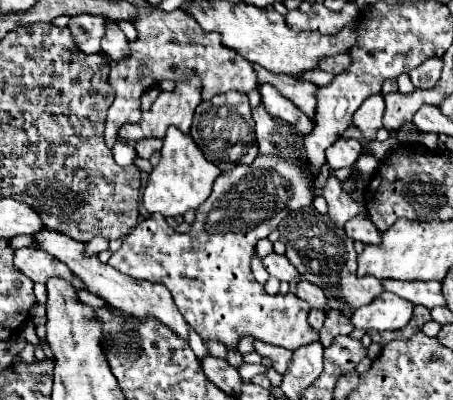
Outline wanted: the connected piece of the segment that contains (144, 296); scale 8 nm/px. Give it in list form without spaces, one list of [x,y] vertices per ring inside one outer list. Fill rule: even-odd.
[[[43,231],[43,233],[35,233],[37,237],[37,245],[39,249],[51,253],[53,257],[57,257],[61,263],[65,263],[77,277],[81,277],[81,281],[87,285],[87,289],[95,295],[101,295],[111,307],[121,309],[125,313],[133,313],[135,317],[145,317],[145,315],[153,315],[157,317],[163,325],[167,325],[169,329],[173,329],[179,337],[189,337],[189,323],[181,317],[169,289],[165,289],[165,285],[159,283],[149,283],[149,281],[139,281],[139,279],[131,279],[123,273],[119,273],[117,269],[113,269],[111,265],[103,265],[99,263],[97,257],[85,257],[81,253],[81,243],[73,241],[71,237],[65,237],[63,233],[57,231]]]

